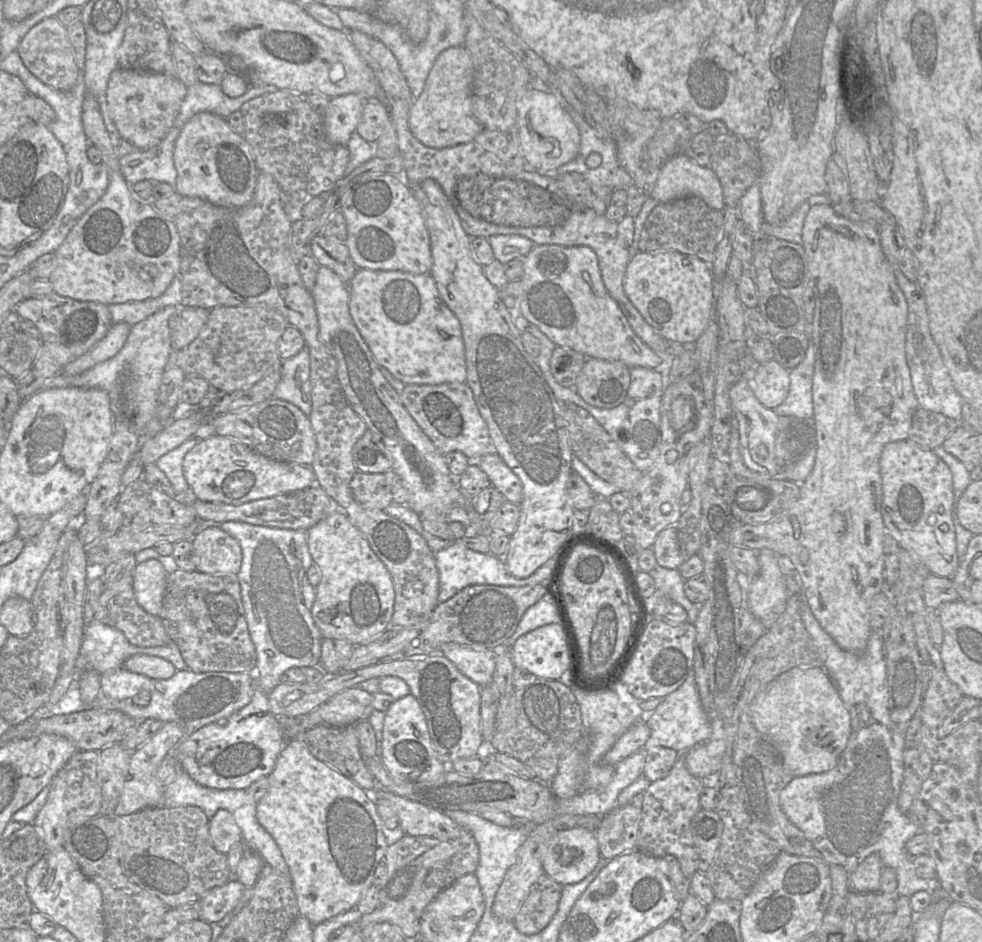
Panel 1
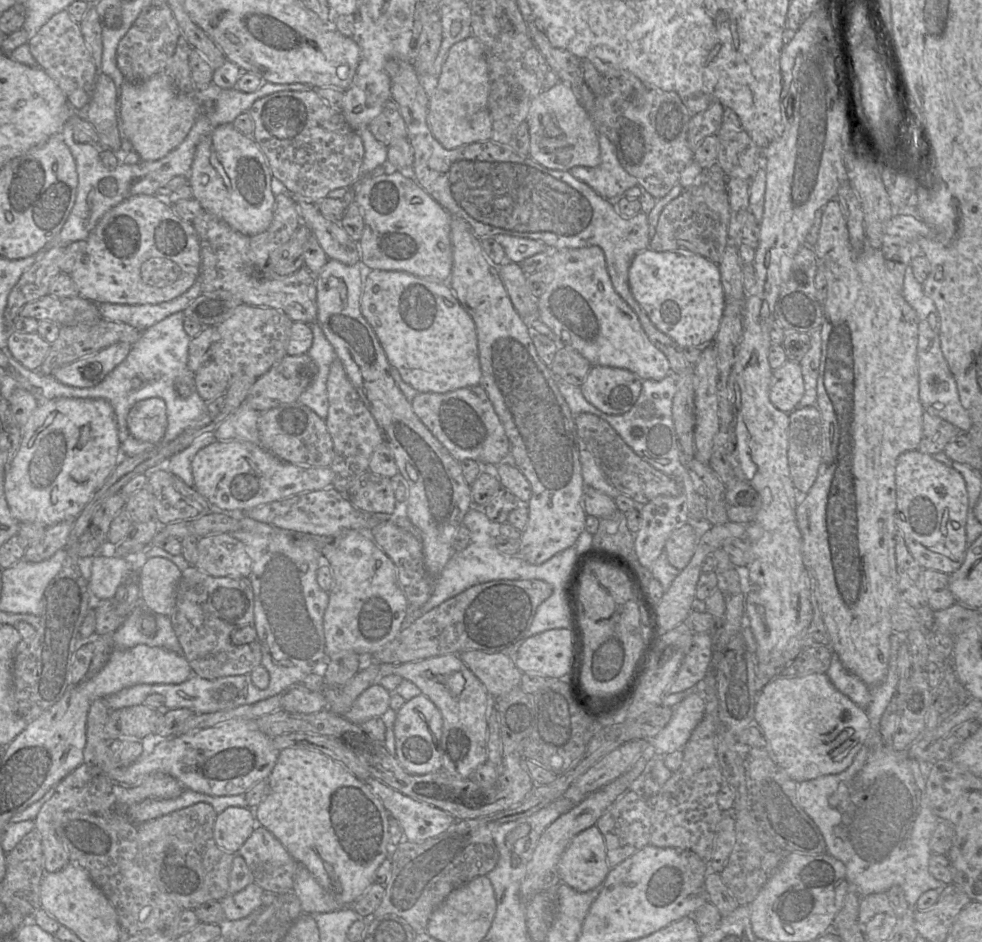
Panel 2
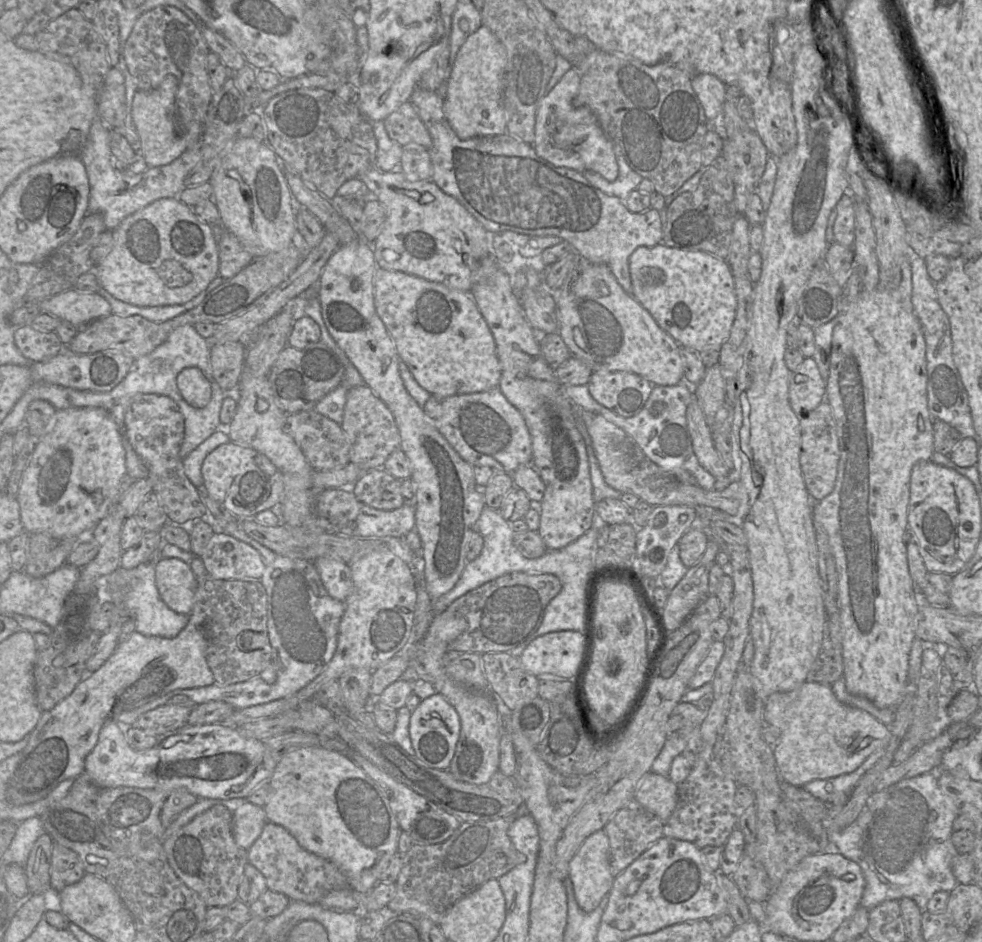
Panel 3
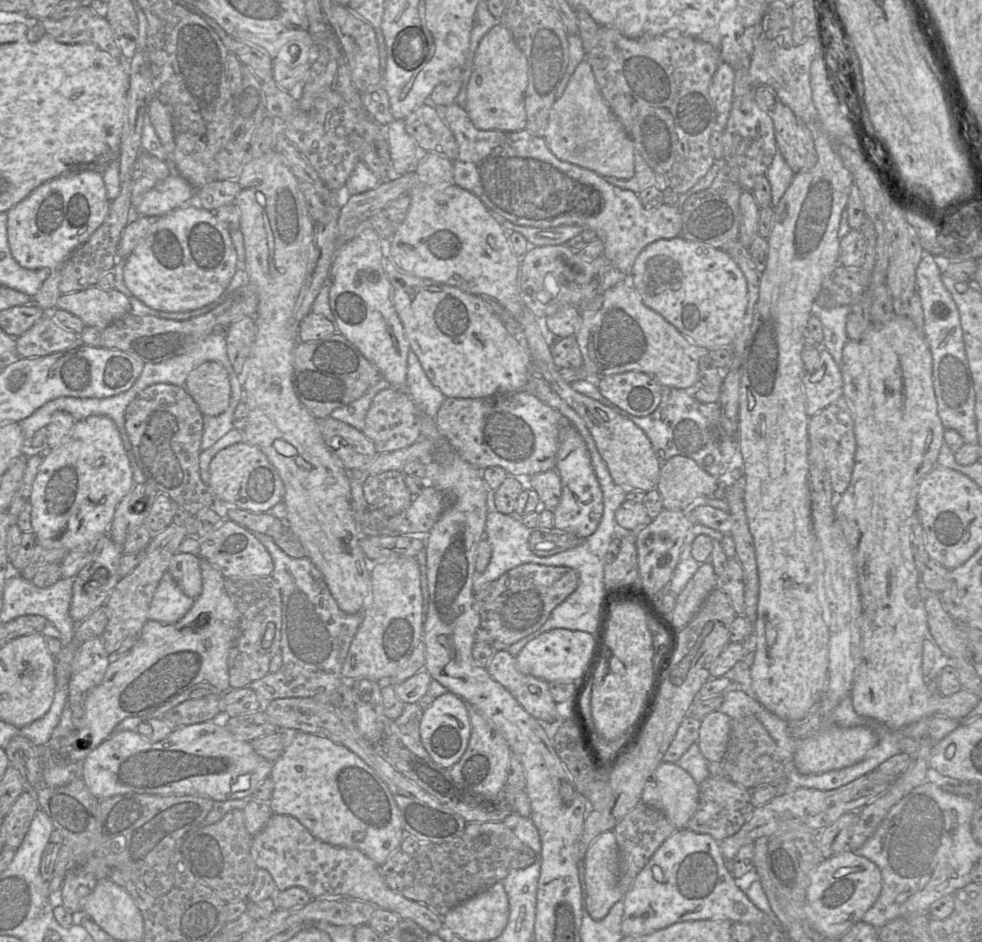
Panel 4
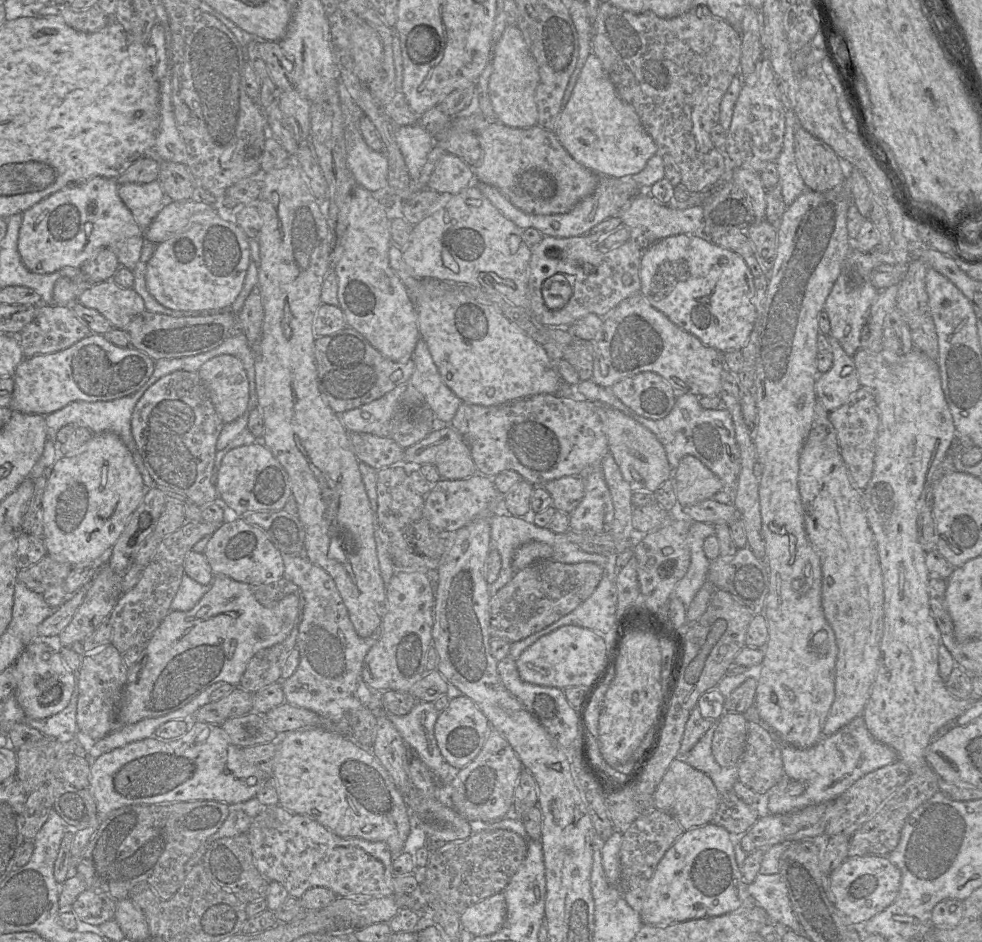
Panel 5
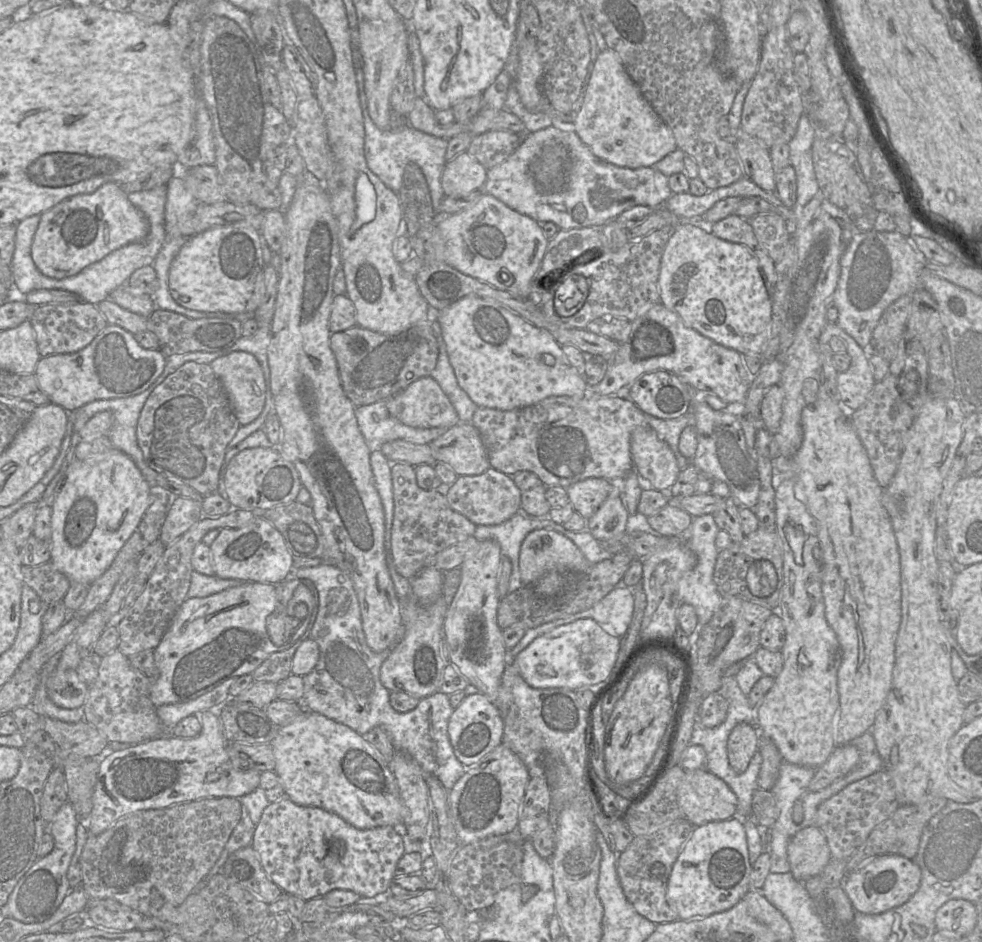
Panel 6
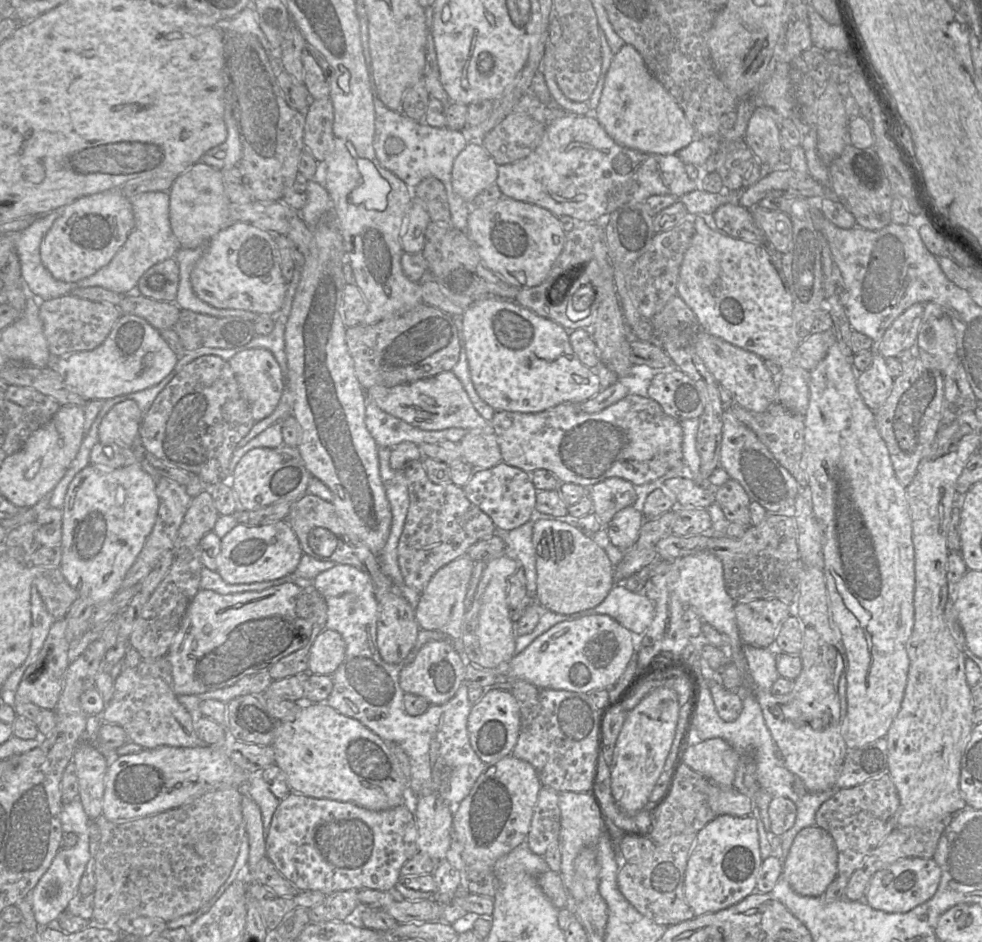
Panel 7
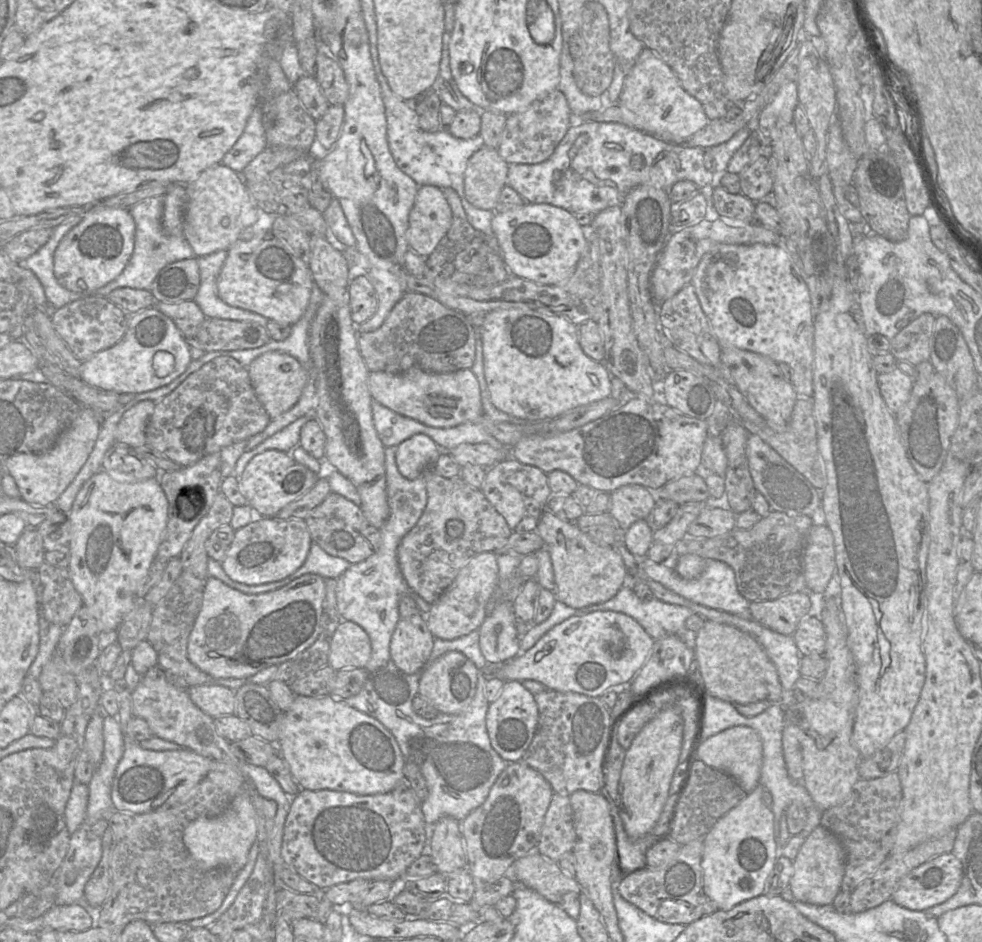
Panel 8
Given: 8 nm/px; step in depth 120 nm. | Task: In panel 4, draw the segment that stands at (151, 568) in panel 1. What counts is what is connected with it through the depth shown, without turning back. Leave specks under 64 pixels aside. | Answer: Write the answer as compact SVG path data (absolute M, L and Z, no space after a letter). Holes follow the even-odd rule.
M178 552L171 558L167 571L183 593L194 600L201 594L203 587L200 561L199 555Z

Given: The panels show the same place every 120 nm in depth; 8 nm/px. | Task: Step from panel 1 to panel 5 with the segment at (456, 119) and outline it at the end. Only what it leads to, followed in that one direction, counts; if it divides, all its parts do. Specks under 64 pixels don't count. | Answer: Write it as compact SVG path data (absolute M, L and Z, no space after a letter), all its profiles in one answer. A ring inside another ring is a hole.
M508 25L502 35L494 40L492 55L486 67L488 66L493 68L488 83L488 95L496 121L515 128L536 125L538 109L535 93L540 80L539 69L516 25Z

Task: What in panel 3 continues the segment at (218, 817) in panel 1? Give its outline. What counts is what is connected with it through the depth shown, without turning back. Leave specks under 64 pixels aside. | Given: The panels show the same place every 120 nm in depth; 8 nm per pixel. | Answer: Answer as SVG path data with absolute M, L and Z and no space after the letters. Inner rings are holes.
M246 802L233 812L232 831L238 846L249 850L267 823L263 807Z

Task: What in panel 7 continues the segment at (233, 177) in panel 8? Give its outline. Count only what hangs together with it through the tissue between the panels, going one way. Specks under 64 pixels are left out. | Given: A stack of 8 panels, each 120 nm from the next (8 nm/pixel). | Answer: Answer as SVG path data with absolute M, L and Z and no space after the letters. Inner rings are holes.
M198 162L173 181L168 193L171 229L183 248L194 249L206 245L221 229L232 224L228 215L231 202L225 193L219 169Z

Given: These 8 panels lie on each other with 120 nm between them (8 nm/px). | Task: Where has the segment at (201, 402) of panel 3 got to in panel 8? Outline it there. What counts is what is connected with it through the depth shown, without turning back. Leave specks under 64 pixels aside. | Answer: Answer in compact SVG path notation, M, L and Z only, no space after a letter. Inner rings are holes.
M278 351L258 356L247 366L247 370L254 392L271 420L297 403L308 382L306 368L294 357Z

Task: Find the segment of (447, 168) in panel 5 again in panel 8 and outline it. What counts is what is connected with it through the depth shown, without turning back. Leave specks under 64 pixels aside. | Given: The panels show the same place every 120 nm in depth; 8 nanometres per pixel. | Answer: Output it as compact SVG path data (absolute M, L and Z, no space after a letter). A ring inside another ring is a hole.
M484 145L474 152L464 172L466 200L477 208L494 211L500 192L507 185L508 166L497 149Z

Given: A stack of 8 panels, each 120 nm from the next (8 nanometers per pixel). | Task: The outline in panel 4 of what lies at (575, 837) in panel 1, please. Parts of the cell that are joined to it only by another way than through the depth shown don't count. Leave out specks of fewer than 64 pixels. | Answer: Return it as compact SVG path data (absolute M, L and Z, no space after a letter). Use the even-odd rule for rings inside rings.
M613 830L601 833L584 857L586 896L584 907L593 920L600 920L623 898L618 880L618 846Z

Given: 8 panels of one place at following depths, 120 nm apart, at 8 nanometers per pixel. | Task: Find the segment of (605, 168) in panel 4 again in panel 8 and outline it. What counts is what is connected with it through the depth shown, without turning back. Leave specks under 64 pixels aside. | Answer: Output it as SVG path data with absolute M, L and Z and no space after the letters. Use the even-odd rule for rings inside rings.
M646 47L627 73L618 103L626 109L629 127L674 144L682 144L710 121L702 104L682 87L673 70Z

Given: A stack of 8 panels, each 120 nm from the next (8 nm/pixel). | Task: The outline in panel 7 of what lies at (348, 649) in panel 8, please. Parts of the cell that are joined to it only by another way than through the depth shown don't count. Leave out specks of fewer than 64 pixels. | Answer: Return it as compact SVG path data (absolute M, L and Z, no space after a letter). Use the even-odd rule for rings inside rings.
M325 629L315 639L309 653L308 672L331 675L342 663L346 645L341 635Z

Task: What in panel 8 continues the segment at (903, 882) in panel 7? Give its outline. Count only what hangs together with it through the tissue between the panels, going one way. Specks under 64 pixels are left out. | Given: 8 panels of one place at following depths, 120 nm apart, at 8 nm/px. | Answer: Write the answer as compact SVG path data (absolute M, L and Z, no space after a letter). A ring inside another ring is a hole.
M944 853L923 863L904 876L893 893L891 900L904 908L921 911L941 904L959 889L963 878L963 866L953 853Z

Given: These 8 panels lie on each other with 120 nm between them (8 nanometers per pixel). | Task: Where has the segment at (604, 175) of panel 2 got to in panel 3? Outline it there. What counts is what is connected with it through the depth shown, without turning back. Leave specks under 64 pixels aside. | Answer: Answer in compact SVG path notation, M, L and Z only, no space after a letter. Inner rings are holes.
M613 142L613 148L619 169L619 174L615 181L610 182L592 170L584 171L583 175L592 185L605 194L615 196L624 201L632 191L637 189L643 178L628 165L621 147Z

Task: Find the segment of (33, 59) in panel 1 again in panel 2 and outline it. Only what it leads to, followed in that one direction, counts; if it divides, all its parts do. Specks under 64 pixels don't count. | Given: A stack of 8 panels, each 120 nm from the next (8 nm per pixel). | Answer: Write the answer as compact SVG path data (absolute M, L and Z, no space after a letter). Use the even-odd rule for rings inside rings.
M63 10L52 16L28 42L29 50L42 68L65 94L74 110L88 105L99 71L86 46L79 23Z

